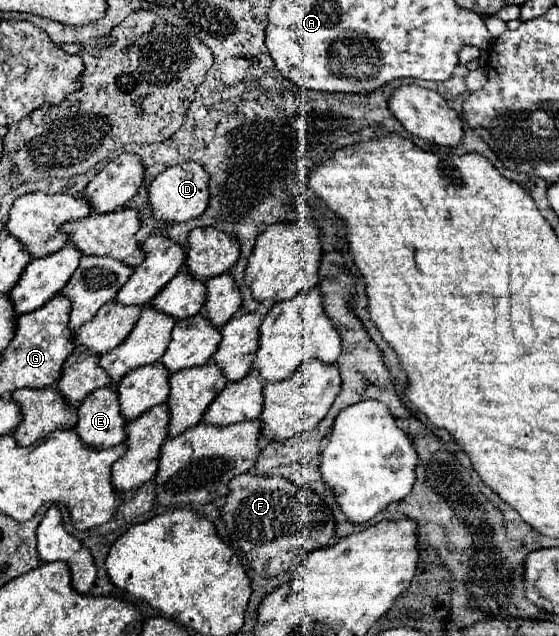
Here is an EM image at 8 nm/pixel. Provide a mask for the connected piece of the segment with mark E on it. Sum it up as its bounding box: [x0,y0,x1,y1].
[75,388,127,450]

